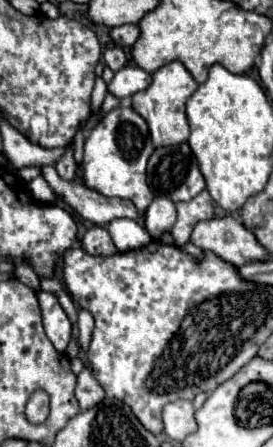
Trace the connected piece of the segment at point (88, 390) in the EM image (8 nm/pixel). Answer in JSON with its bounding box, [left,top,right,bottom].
[76,369,104,411]

